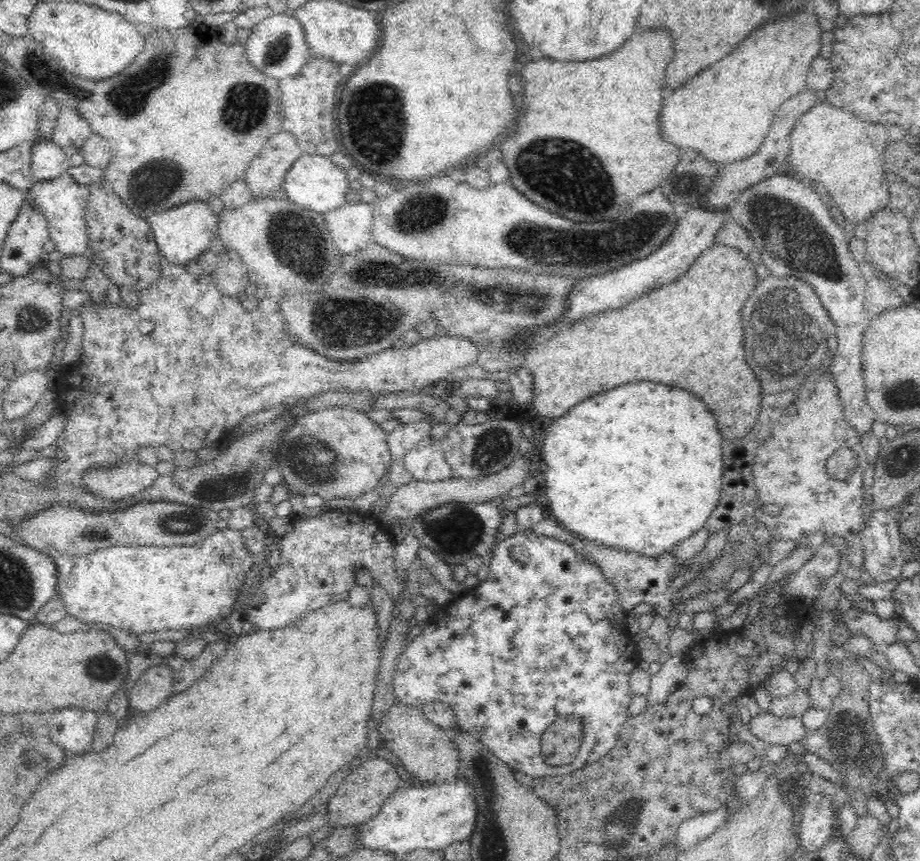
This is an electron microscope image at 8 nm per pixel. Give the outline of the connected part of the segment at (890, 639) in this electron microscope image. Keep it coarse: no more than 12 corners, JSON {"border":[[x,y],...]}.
{"border":[[851,607],[841,621],[851,636],[881,648],[897,642],[899,614],[882,619]]}

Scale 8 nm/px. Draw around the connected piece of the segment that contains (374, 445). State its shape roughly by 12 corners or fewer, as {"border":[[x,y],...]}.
{"border":[[366,412],[297,418],[275,458],[291,496],[356,499],[391,465]]}

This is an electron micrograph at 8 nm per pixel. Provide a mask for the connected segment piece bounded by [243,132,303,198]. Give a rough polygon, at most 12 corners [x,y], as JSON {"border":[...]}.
{"border":[[274,134],[243,177],[254,198],[273,196],[302,155]]}

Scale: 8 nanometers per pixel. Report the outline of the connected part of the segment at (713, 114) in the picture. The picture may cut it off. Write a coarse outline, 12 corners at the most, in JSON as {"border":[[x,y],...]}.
{"border":[[804,8],[754,30],[664,100],[662,138],[752,156],[806,90],[822,30]]}

